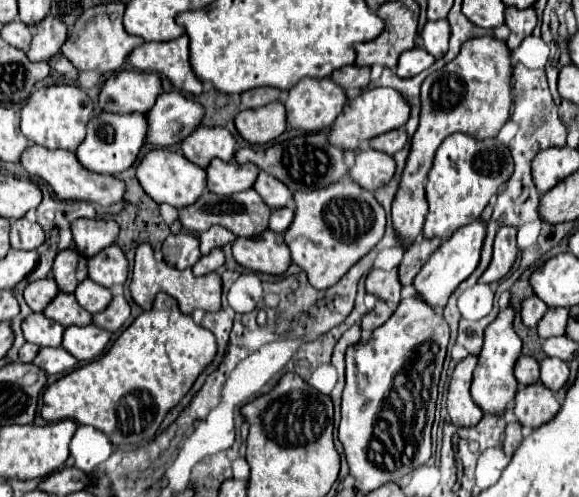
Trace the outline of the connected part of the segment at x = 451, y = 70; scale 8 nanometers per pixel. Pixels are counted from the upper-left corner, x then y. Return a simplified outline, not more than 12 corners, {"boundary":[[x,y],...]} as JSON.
{"boundary":[[480,36],[422,84],[420,126],[392,202],[402,246],[422,232],[442,140],[510,118],[512,60]]}

